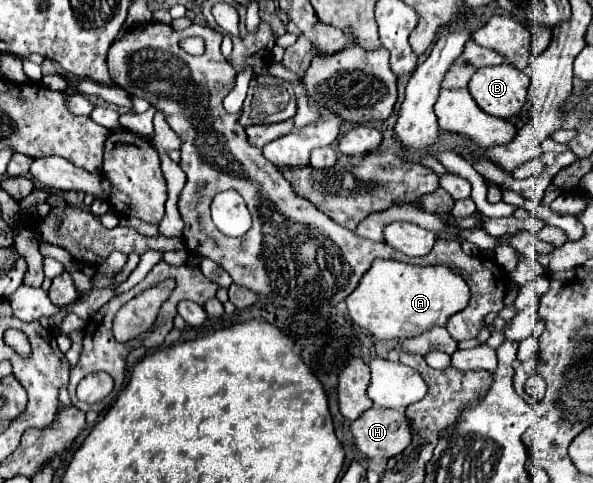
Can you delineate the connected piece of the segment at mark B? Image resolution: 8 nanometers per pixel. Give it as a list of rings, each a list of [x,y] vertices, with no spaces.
[[[504,62],[500,66],[478,70],[472,76],[468,90],[486,114],[512,118],[524,108],[528,86],[530,76]]]

